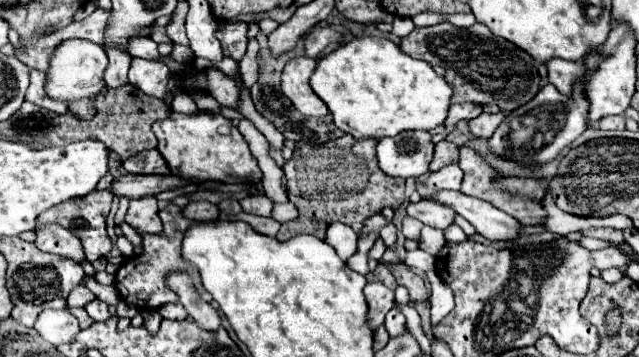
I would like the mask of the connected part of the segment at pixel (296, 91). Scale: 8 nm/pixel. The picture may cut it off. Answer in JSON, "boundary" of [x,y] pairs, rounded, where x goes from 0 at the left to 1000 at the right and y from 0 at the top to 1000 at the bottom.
{"boundary":[[[466,157],[448,174],[441,196],[441,258],[476,325],[510,325],[513,297],[485,246],[485,213],[495,190],[495,168]]]}

